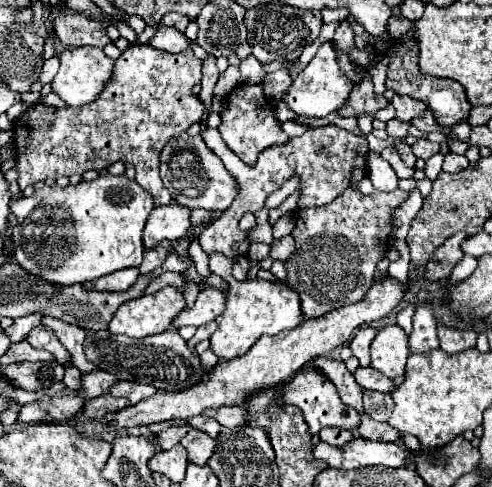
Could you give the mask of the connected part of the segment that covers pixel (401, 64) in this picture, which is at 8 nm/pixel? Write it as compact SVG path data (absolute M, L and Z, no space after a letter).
M411 30L411 38L405 42L391 44L387 50L393 50L393 56L387 64L387 82L385 86L391 88L395 94L407 94L411 98L419 98L429 106L429 110L437 116L437 122L443 128L453 128L459 120L465 120L469 116L471 104L465 98L463 86L455 80L449 78L435 78L435 76L425 76L419 70L419 48L417 48L417 32Z

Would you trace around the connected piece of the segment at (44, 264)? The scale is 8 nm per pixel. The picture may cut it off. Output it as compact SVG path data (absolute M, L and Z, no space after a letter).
M99 176L91 182L79 182L77 186L43 186L39 190L35 190L33 196L19 196L15 202L9 204L9 210L11 214L15 214L17 218L17 226L13 228L13 248L15 248L15 260L31 274L43 278L43 280L49 280L49 282L55 282L55 284L77 284L77 282L87 282L87 280L97 280L105 274L111 274L111 272L117 272L117 270L123 270L123 268L131 268L131 266L139 266L141 260L143 260L143 240L141 240L141 232L143 232L143 226L151 214L151 210L155 208L153 204L153 196L149 192L145 192L135 180L129 180L127 176Z

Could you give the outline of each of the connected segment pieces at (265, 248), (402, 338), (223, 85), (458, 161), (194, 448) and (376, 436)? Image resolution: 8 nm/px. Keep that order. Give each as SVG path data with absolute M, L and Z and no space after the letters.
M251 242L248 251L248 256L250 257L251 260L260 262L267 256L269 256L269 252L270 252L269 244Z
M385 326L379 330L371 344L371 368L383 372L389 378L401 376L409 356L407 342L407 334L399 326Z
M229 66L225 72L219 74L219 80L217 80L217 84L215 84L213 94L215 94L215 96L225 96L225 94L229 94L239 82L241 82L241 78L239 78L239 68L237 68L237 66Z
M453 152L445 154L445 162L443 162L445 172L461 172L467 166L469 166L469 162L467 162L465 156L459 156L459 154L453 154Z
M191 428L187 432L187 436L181 440L181 444L189 454L189 462L193 462L197 466L205 466L207 460L213 456L213 448L215 448L215 440L195 428Z
M361 414L361 426L359 426L361 438L367 440L379 440L379 442L395 442L399 438L399 432L385 424L385 422L375 422L367 414Z

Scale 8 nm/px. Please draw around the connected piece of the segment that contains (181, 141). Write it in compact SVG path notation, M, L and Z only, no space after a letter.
M201 136L187 138L171 138L161 152L161 180L165 188L169 188L173 200L189 208L205 208L205 210L219 210L223 212L229 208L233 198L237 196L237 182L233 176L223 168L221 158L211 152Z

